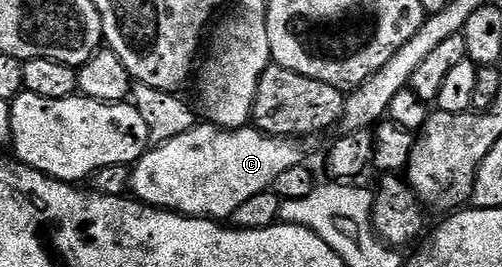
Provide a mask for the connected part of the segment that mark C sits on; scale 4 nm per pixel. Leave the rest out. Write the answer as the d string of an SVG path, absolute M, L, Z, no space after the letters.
M196 125L141 156L129 184L138 202L188 217L227 221L249 197L272 190L283 173L304 162L298 142L290 138L265 135L251 125L238 129L206 126Z

